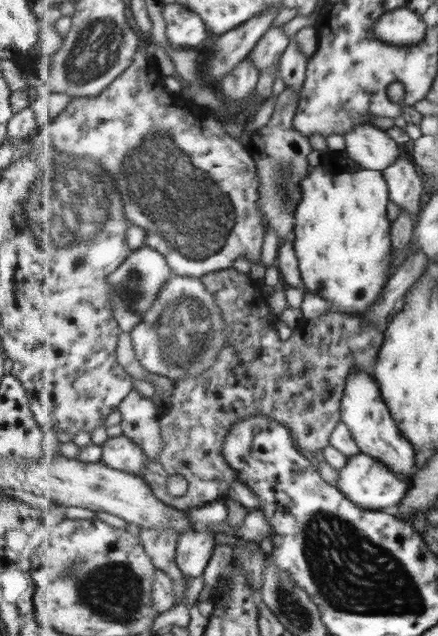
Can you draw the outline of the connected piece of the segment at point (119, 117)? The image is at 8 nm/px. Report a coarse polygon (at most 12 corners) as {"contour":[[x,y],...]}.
{"contour":[[153,56],[35,137],[98,160],[175,275],[260,262],[256,160]]}

